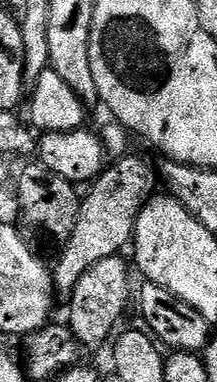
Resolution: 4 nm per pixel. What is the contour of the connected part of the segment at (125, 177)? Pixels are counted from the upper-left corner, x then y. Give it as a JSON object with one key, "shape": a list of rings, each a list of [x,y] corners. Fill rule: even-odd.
{"shape":[[[129,155],[126,159],[121,159],[118,163],[112,163],[93,181],[88,188],[89,191],[84,192],[83,198],[80,200],[77,216],[75,217],[75,225],[71,229],[71,237],[65,242],[59,254],[56,256],[57,264],[52,264],[51,274],[53,277],[53,286],[58,292],[72,292],[73,286],[79,281],[79,277],[83,275],[91,267],[101,259],[111,259],[122,254],[121,250],[128,248],[133,241],[133,229],[137,214],[141,211],[141,206],[146,199],[150,198],[151,192],[154,190],[153,179],[155,183],[155,175],[149,172],[149,167],[141,159]]]}

